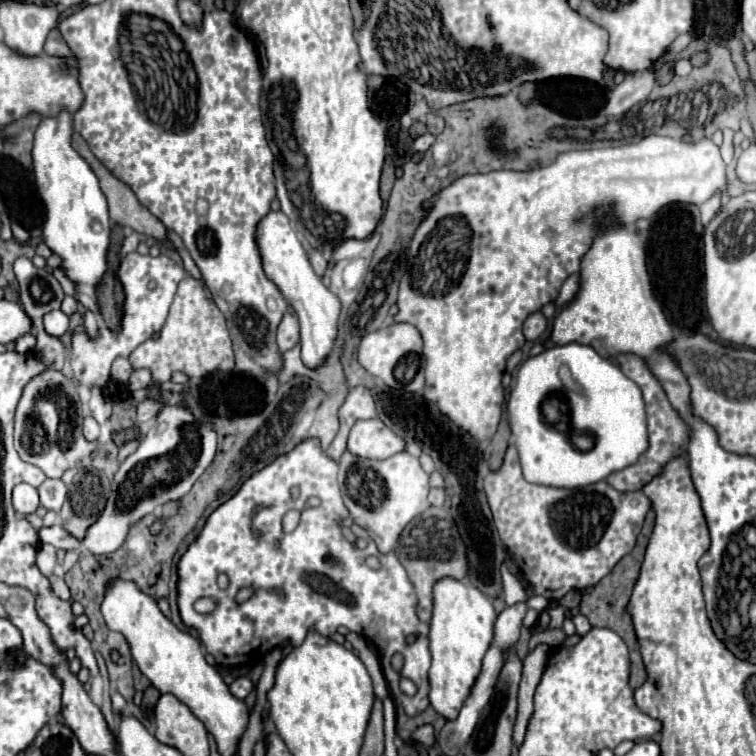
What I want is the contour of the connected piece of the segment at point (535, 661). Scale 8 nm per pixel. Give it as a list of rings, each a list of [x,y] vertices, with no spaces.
[[[541,644],[533,652],[529,652],[527,658],[523,660],[523,680],[519,686],[519,706],[517,706],[515,726],[513,726],[513,744],[517,748],[523,744],[527,722],[533,714],[533,694],[539,684],[539,678],[543,676],[543,670],[547,664],[547,654],[549,654],[549,646]]]

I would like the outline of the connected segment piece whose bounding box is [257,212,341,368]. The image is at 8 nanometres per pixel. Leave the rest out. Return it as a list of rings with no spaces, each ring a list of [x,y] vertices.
[[[269,212],[257,226],[257,244],[263,258],[263,268],[269,280],[277,284],[281,294],[291,302],[297,312],[301,326],[301,358],[309,368],[315,368],[331,352],[333,340],[337,336],[337,318],[339,318],[339,300],[327,290],[327,286],[313,272],[307,252],[289,226],[289,218],[283,212]]]

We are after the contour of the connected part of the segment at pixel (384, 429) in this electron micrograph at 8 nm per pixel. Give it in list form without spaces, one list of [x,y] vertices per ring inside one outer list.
[[[371,418],[371,420],[355,422],[355,426],[349,432],[347,448],[349,452],[361,458],[383,460],[397,452],[403,452],[407,446],[405,446],[405,440],[399,438],[379,418]]]

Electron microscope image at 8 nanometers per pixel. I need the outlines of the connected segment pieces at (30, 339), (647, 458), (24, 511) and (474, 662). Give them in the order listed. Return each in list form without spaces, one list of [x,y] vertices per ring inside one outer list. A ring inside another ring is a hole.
[[[27,334],[15,342],[15,352],[19,352],[19,354],[27,354],[33,348],[35,348],[35,336],[33,334]]]
[[[617,356],[619,360],[619,368],[623,370],[623,374],[627,378],[631,378],[643,392],[643,400],[645,400],[645,412],[647,412],[647,430],[649,430],[649,448],[647,452],[643,452],[639,456],[639,460],[623,470],[617,470],[615,474],[609,474],[605,478],[605,482],[609,486],[613,486],[615,490],[619,492],[629,492],[629,490],[639,490],[643,484],[647,484],[655,474],[661,472],[661,468],[677,454],[683,454],[685,456],[685,442],[689,438],[689,430],[687,430],[687,424],[679,418],[679,414],[671,408],[663,388],[659,386],[659,382],[655,380],[655,376],[649,372],[649,368],[645,366],[645,362],[639,358],[639,356]]]
[[[17,484],[13,488],[13,508],[21,516],[29,516],[39,508],[39,494],[37,488],[31,484]]]
[[[441,578],[433,586],[433,618],[429,624],[429,652],[433,656],[429,670],[429,700],[431,706],[453,720],[459,714],[469,690],[481,670],[481,660],[493,640],[495,610],[493,602],[461,580]]]

